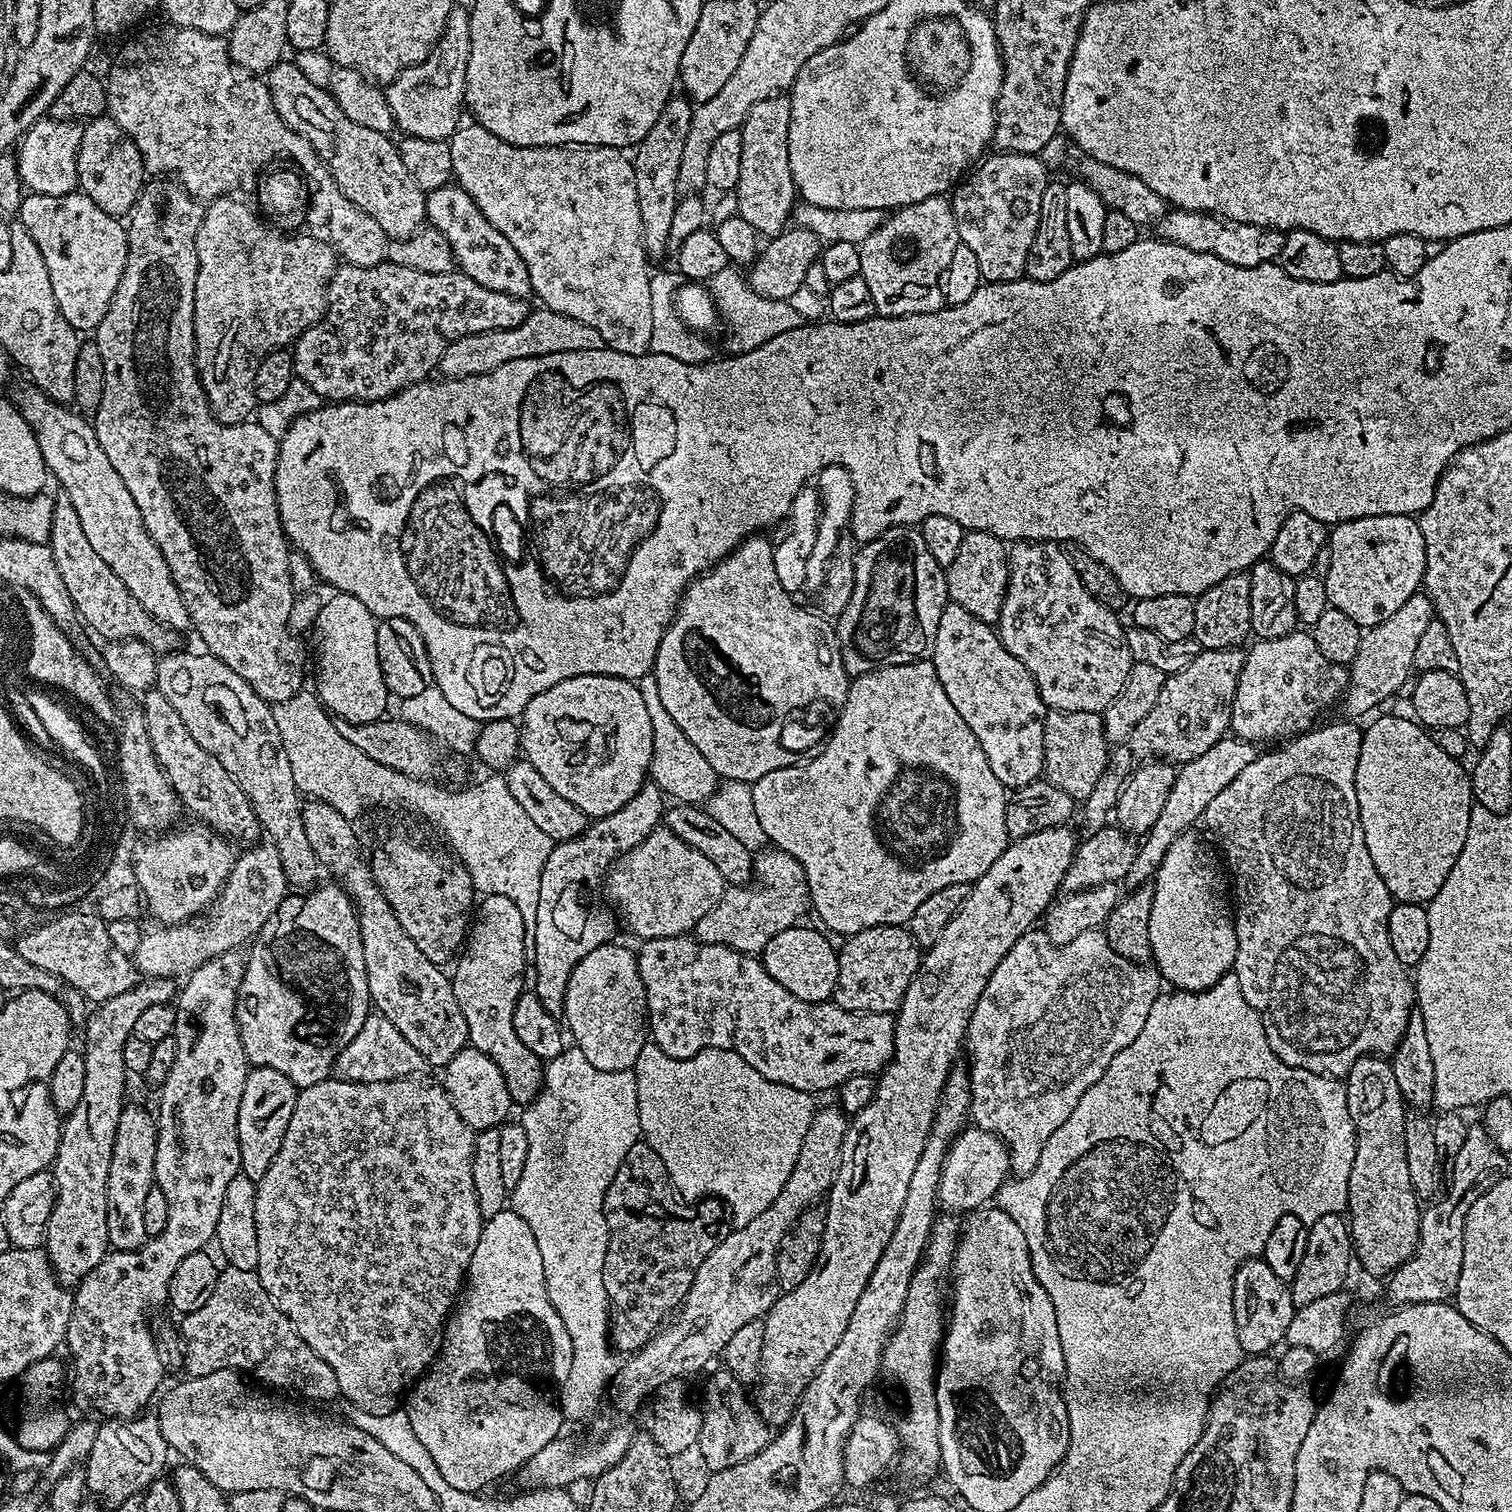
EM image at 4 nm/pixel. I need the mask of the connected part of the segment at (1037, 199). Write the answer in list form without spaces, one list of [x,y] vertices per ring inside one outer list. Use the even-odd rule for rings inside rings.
[[[1001,151],[995,155],[981,159],[955,185],[950,199],[958,222],[960,243],[970,246],[978,258],[981,281],[1001,284],[1024,276],[1026,254],[1030,254],[1030,246],[1038,230],[1042,190],[1046,190],[1050,176],[1039,155]]]

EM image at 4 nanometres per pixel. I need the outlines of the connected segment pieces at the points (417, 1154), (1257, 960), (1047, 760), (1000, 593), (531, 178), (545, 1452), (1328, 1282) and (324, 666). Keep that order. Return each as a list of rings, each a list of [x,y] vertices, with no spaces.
[[[329,1078],[318,1082],[309,1088],[299,1089],[294,1106],[294,1114],[290,1114],[290,1126],[286,1126],[286,1134],[282,1138],[282,1146],[278,1146],[278,1154],[274,1154],[274,1162],[270,1162],[270,1170],[266,1170],[264,1177],[258,1181],[256,1186],[256,1197],[254,1198],[254,1226],[258,1226],[258,1266],[256,1267],[256,1277],[262,1282],[266,1294],[290,1318],[290,1322],[298,1330],[300,1337],[334,1370],[334,1378],[338,1378],[340,1387],[340,1396],[348,1399],[347,1402],[351,1407],[361,1408],[370,1414],[390,1414],[401,1407],[406,1393],[411,1385],[415,1384],[425,1372],[428,1371],[431,1363],[436,1358],[436,1353],[440,1351],[440,1343],[444,1341],[444,1326],[461,1295],[462,1289],[466,1283],[470,1258],[474,1258],[474,1249],[477,1248],[480,1241],[480,1231],[484,1229],[484,1220],[480,1215],[478,1208],[478,1198],[474,1192],[474,1146],[476,1145],[476,1132],[454,1110],[450,1102],[448,1093],[444,1091],[439,1083],[436,1084],[419,1084],[421,1081],[416,1078],[407,1080],[391,1080],[390,1082],[354,1082],[353,1080],[341,1080],[339,1078]]]
[[[1344,723],[1348,724],[1313,727],[1289,739],[1283,746],[1273,747],[1276,748],[1273,752],[1265,751],[1257,760],[1250,762],[1246,770],[1242,770],[1242,774],[1238,774],[1238,778],[1234,778],[1234,782],[1230,782],[1230,786],[1226,786],[1226,790],[1222,790],[1222,794],[1218,794],[1214,802],[1210,802],[1210,806],[1206,806],[1202,817],[1202,824],[1212,831],[1213,838],[1220,843],[1219,851],[1222,856],[1224,851],[1223,859],[1234,885],[1234,919],[1238,938],[1234,971],[1238,978],[1238,986],[1242,986],[1242,998],[1246,998],[1246,1002],[1250,1002],[1250,1006],[1254,1006],[1254,1010],[1262,1018],[1266,1038],[1274,1054],[1278,1054],[1278,1058],[1286,1062],[1286,1066],[1310,1070],[1319,1076],[1333,1078],[1344,1078],[1354,1062],[1363,1056],[1391,1057],[1406,1034],[1406,1022],[1418,1000],[1418,992],[1409,969],[1405,968],[1402,962],[1398,962],[1398,957],[1390,947],[1390,934],[1386,930],[1386,922],[1390,918],[1394,901],[1390,890],[1386,890],[1386,882],[1382,882],[1378,870],[1374,870],[1370,850],[1366,850],[1366,834],[1362,834],[1362,818],[1356,793],[1356,771],[1364,733],[1359,727],[1356,729],[1352,725],[1355,723]]]
[[[1049,711],[1044,717],[1044,733],[1042,734],[1042,750],[1044,751],[1043,779],[1050,781],[1058,790],[1066,790],[1070,798],[1083,802],[1094,790],[1098,778],[1108,765],[1110,745],[1104,733],[1104,718],[1099,712]]]
[[[965,531],[958,555],[944,573],[949,601],[962,606],[962,610],[970,610],[970,614],[982,622],[999,625],[1002,602],[1008,589],[1008,554],[1005,541],[994,534]]]
[[[475,122],[465,123],[463,126],[457,128],[456,133],[447,141],[447,145],[450,150],[450,162],[452,163],[452,174],[455,183],[459,184],[461,188],[464,188],[470,194],[470,198],[474,198],[478,210],[482,210],[482,214],[486,214],[486,218],[494,226],[494,230],[501,232],[506,238],[506,242],[510,242],[510,246],[514,246],[514,250],[518,250],[518,254],[530,274],[530,282],[532,283],[532,291],[535,299],[540,299],[539,303],[552,312],[566,314],[570,318],[578,318],[578,322],[586,322],[586,326],[594,326],[594,330],[598,330],[598,334],[602,334],[605,345],[614,349],[615,352],[630,354],[631,356],[643,356],[645,352],[649,351],[650,338],[654,334],[654,317],[652,312],[652,299],[650,298],[650,282],[652,281],[652,276],[650,275],[650,271],[648,272],[650,261],[642,244],[642,214],[638,211],[638,190],[634,187],[634,170],[632,169],[631,159],[619,148],[603,148],[602,146],[590,146],[588,144],[577,144],[575,146],[559,144],[558,146],[538,146],[537,148],[514,146],[510,142],[502,142],[494,134],[490,134],[490,130],[486,130],[481,124]]]
[[[612,1428],[601,1440],[594,1441],[592,1448],[572,1448],[571,1442],[564,1440],[565,1438],[551,1440],[546,1446],[542,1446],[542,1450],[538,1450],[538,1454],[534,1454],[534,1458],[527,1460],[518,1469],[521,1489],[563,1488],[568,1490],[573,1487],[571,1484],[576,1484],[579,1480],[591,1482],[606,1470],[610,1470],[610,1466],[614,1466],[614,1462],[618,1462],[622,1454],[626,1454],[633,1435],[633,1429]]]
[[[1341,1213],[1322,1214],[1313,1224],[1308,1225],[1306,1251],[1302,1254],[1302,1263],[1298,1274],[1290,1281],[1292,1303],[1297,1308],[1307,1306],[1326,1294],[1334,1294],[1345,1287],[1348,1271],[1354,1268],[1354,1249],[1352,1247],[1352,1230],[1349,1221]]]
[[[336,592],[325,599],[314,625],[314,633],[320,639],[316,644],[316,656],[314,652],[314,692],[333,717],[351,724],[369,724],[387,713],[384,711],[388,708],[390,693],[378,662],[377,623],[377,617],[366,610],[358,598]]]

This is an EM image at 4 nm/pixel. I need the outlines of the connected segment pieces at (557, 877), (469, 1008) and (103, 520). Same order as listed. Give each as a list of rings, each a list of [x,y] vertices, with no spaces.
[[[645,782],[618,810],[609,816],[593,819],[588,829],[578,838],[553,843],[542,868],[542,887],[538,890],[538,918],[530,940],[536,943],[536,997],[546,1010],[560,1014],[565,1011],[564,999],[574,968],[590,950],[609,943],[616,932],[616,920],[600,908],[591,908],[584,901],[588,888],[609,875],[610,869],[626,852],[644,841],[656,828],[661,827],[666,811],[666,797],[657,784]]]
[[[490,895],[481,901],[463,954],[452,972],[452,989],[466,1020],[469,1045],[493,1059],[506,1078],[513,1103],[526,1106],[543,1087],[545,1069],[544,1062],[519,1041],[513,1022],[514,1008],[525,987],[522,976],[528,947],[525,919],[510,898]]]
[[[35,386],[27,387],[14,396],[14,403],[38,438],[38,450],[42,450],[45,469],[51,479],[53,476],[60,483],[59,491],[70,498],[78,513],[78,522],[82,522],[90,547],[102,557],[106,566],[110,566],[110,570],[114,570],[114,574],[118,574],[118,578],[122,578],[122,582],[126,582],[126,590],[142,602],[146,614],[168,628],[187,629],[190,621],[186,602],[170,574],[170,566],[166,566],[162,550],[158,550],[154,538],[150,538],[142,514],[138,514],[138,506],[130,490],[126,490],[126,482],[122,482],[114,466],[110,466],[110,460],[96,437],[95,427],[89,421],[87,424],[84,421],[87,419],[79,411],[57,404]]]

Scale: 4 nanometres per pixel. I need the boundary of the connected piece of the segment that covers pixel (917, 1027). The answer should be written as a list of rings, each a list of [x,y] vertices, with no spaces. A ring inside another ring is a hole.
[[[1061,826],[1038,830],[1038,834],[1011,841],[998,862],[994,862],[994,866],[990,866],[990,870],[986,870],[986,874],[979,876],[971,885],[966,902],[962,902],[958,914],[954,914],[946,930],[942,930],[942,938],[938,938],[938,942],[923,953],[920,971],[910,982],[895,1013],[892,1063],[879,1073],[875,1096],[861,1112],[851,1117],[848,1125],[840,1169],[826,1197],[828,1208],[824,1212],[824,1241],[816,1265],[810,1274],[806,1274],[806,1282],[794,1286],[794,1290],[781,1292],[767,1316],[763,1317],[764,1341],[758,1369],[760,1385],[756,1388],[754,1403],[757,1414],[765,1424],[783,1426],[792,1419],[806,1386],[846,1331],[850,1314],[854,1314],[854,1306],[858,1306],[858,1298],[862,1298],[862,1290],[866,1290],[866,1282],[870,1282],[870,1274],[874,1274],[878,1258],[882,1258],[882,1250],[886,1250],[886,1244],[898,1226],[898,1216],[906,1203],[910,1178],[926,1146],[946,1078],[957,1063],[956,1055],[959,1052],[961,1055],[965,1047],[974,1006],[978,998],[982,998],[982,990],[986,990],[990,974],[998,962],[1006,958],[1010,946],[1014,946],[1022,934],[1033,931],[1035,924],[1032,923],[1035,920],[1037,923],[1043,917],[1061,891],[1060,883],[1066,870],[1070,870],[1078,843],[1078,836],[1070,829]]]

